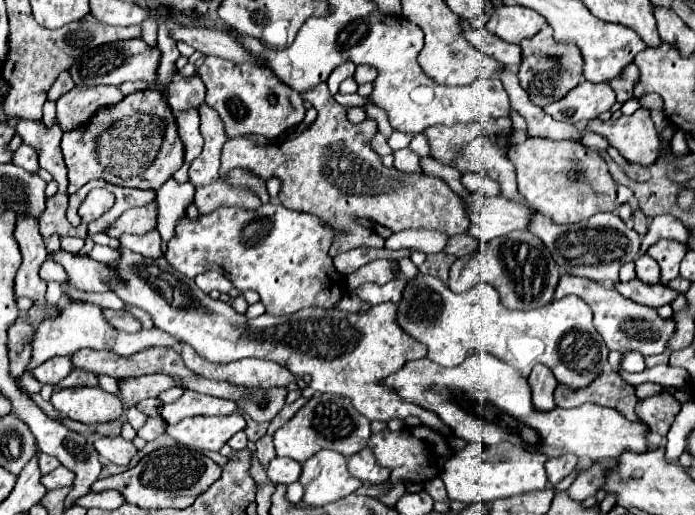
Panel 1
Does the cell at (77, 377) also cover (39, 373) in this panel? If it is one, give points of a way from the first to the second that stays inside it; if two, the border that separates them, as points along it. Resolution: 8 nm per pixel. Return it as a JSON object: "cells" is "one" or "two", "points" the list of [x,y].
{"cells":"two","points":[[55,387],[65,377],[67,377],[67,375],[69,375],[69,373],[71,373],[71,371],[74,368]]}

